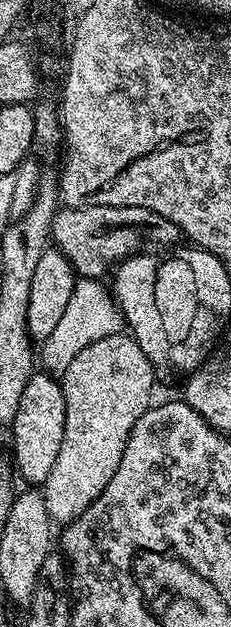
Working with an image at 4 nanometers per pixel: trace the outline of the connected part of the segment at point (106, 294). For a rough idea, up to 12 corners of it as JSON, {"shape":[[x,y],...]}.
{"shape":[[79,277],[57,327],[41,343],[43,369],[119,334],[123,314],[99,279]]}

